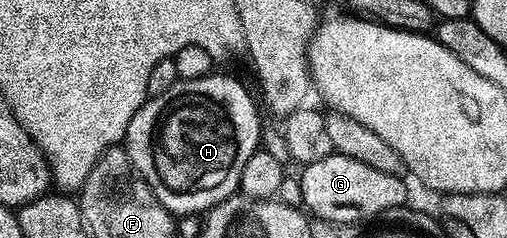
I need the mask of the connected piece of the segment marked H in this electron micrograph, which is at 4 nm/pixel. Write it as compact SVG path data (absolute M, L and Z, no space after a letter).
M217 71L203 79L191 79L190 81L178 79L175 87L171 87L171 91L163 91L163 95L158 97L149 97L145 104L139 107L139 111L135 111L135 115L125 132L123 148L128 153L133 168L141 174L141 179L148 183L151 191L159 199L159 203L163 203L163 207L168 209L170 213L174 215L201 215L210 209L214 209L220 201L225 201L238 192L243 169L253 153L256 153L259 149L261 143L262 114L260 112L257 113L258 102L255 100L255 97L254 101L252 95L235 78L224 77L220 71Z

